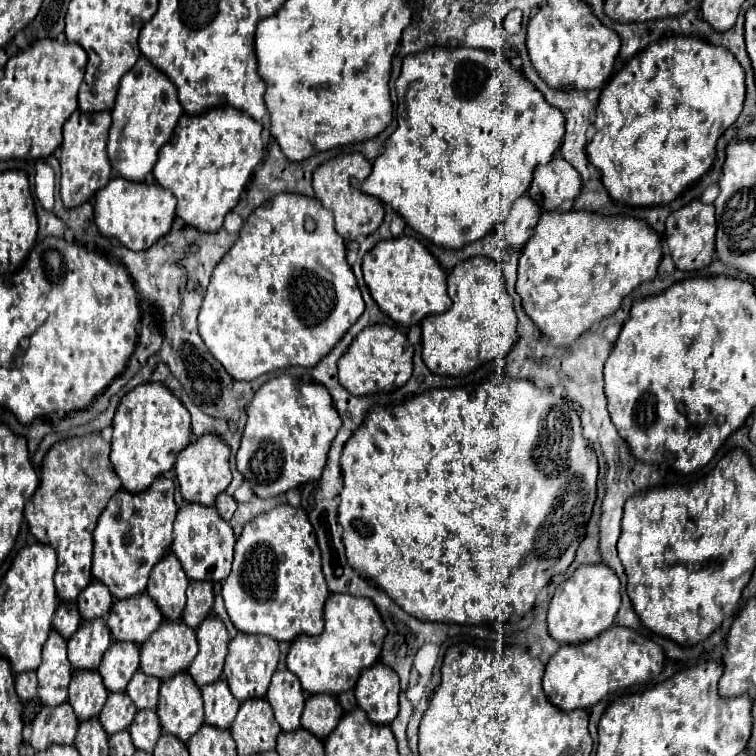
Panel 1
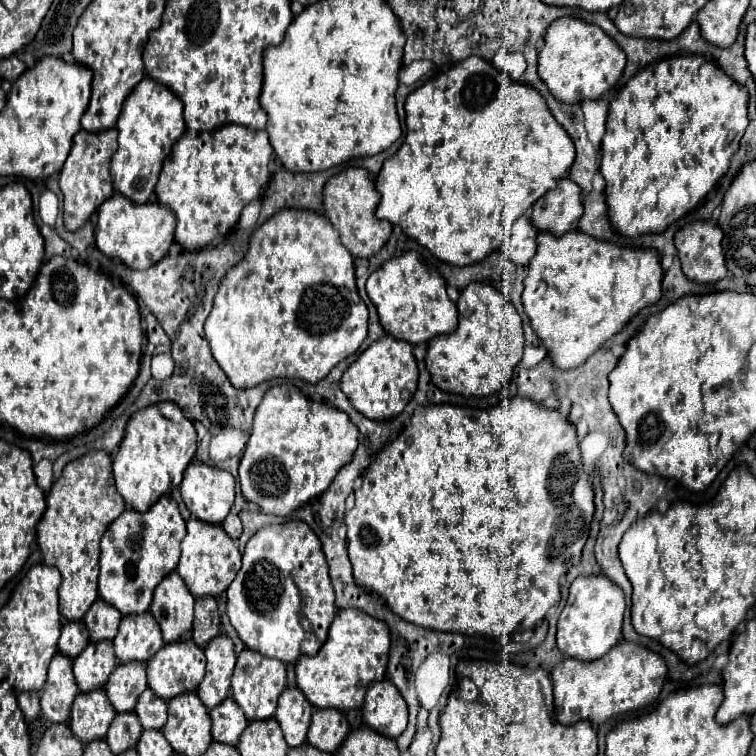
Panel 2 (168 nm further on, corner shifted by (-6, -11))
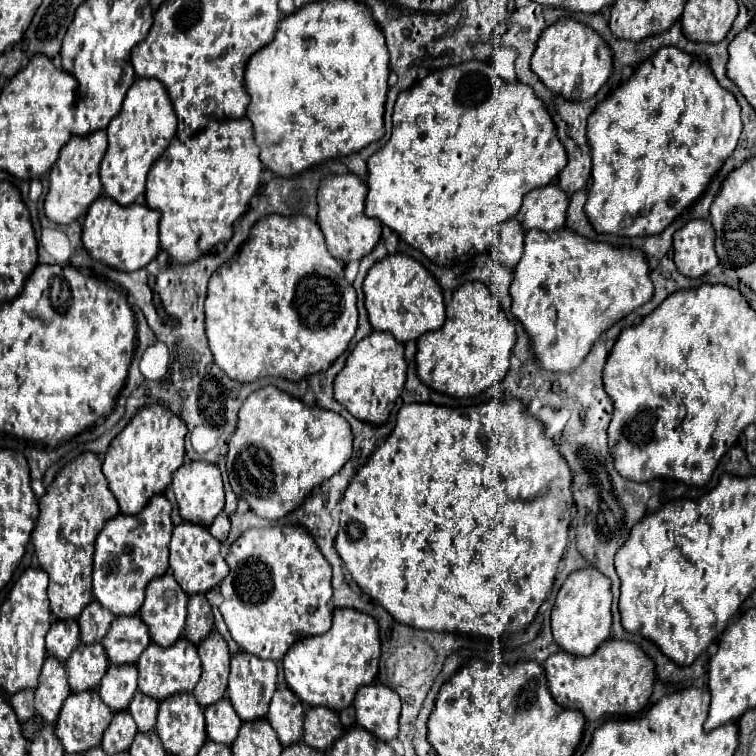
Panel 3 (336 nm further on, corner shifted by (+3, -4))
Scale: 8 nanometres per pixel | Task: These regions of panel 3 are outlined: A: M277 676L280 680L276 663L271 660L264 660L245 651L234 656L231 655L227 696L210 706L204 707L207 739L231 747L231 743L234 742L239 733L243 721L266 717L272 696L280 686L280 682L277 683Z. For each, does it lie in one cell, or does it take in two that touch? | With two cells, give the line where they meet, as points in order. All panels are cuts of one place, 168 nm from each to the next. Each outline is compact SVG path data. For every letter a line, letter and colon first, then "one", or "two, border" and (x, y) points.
A: two, border (227, 696), (234, 711), (243, 720)

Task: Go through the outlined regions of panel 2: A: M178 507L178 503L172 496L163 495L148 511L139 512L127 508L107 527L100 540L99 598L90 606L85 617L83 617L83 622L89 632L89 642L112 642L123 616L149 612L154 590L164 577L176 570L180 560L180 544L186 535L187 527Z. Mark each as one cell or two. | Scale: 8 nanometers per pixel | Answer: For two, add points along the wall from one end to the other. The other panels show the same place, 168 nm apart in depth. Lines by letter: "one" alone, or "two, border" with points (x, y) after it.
A: two, border (98, 598), (109, 602), (123, 615)

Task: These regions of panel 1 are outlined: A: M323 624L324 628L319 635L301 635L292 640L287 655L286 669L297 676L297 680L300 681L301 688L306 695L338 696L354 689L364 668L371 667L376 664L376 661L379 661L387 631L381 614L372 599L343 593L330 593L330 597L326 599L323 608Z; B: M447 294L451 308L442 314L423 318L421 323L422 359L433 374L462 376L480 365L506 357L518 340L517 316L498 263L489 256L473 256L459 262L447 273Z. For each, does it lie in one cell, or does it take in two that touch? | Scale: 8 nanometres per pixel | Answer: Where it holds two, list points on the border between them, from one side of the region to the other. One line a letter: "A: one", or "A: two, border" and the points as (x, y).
A: one
B: one

